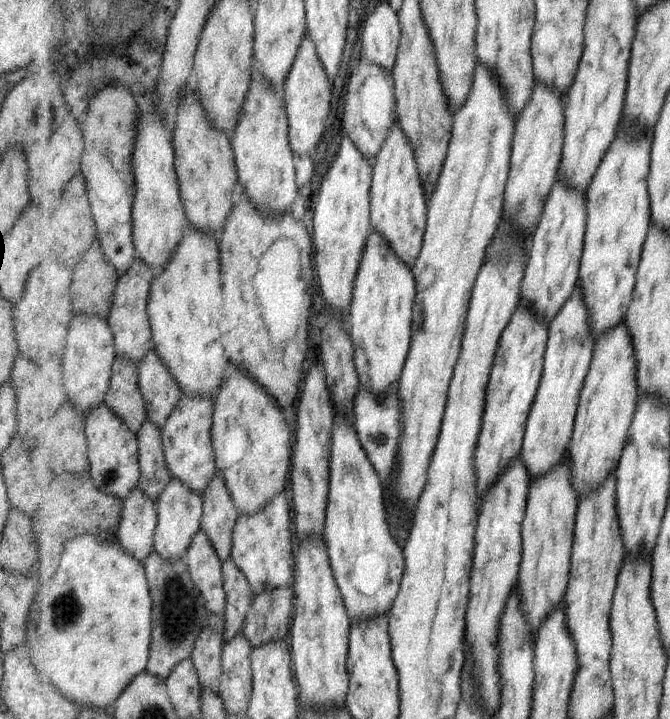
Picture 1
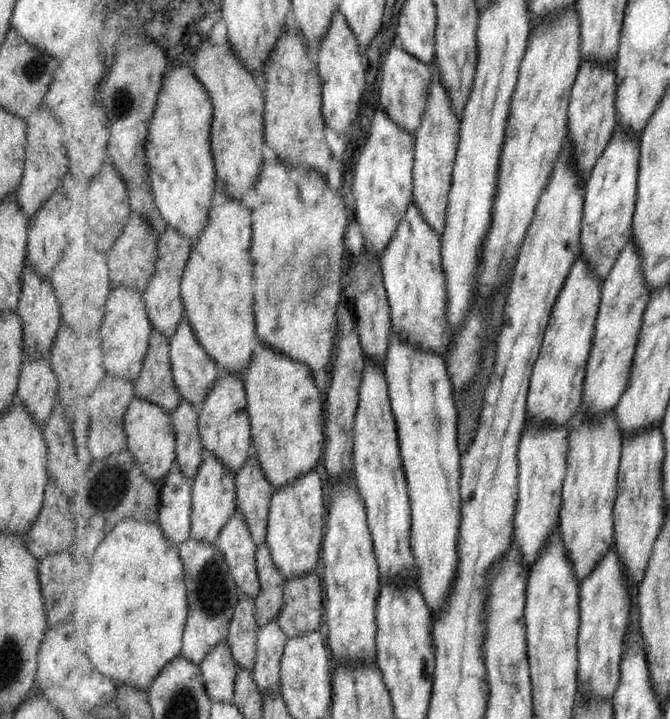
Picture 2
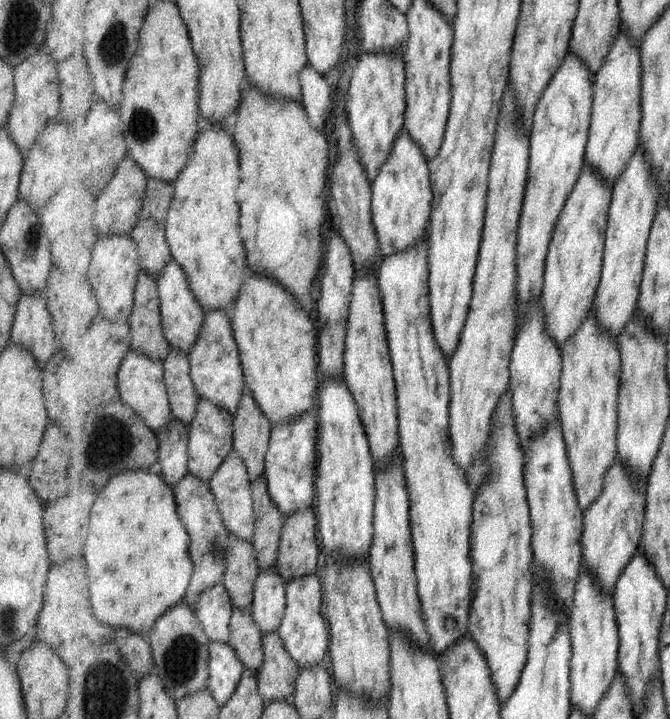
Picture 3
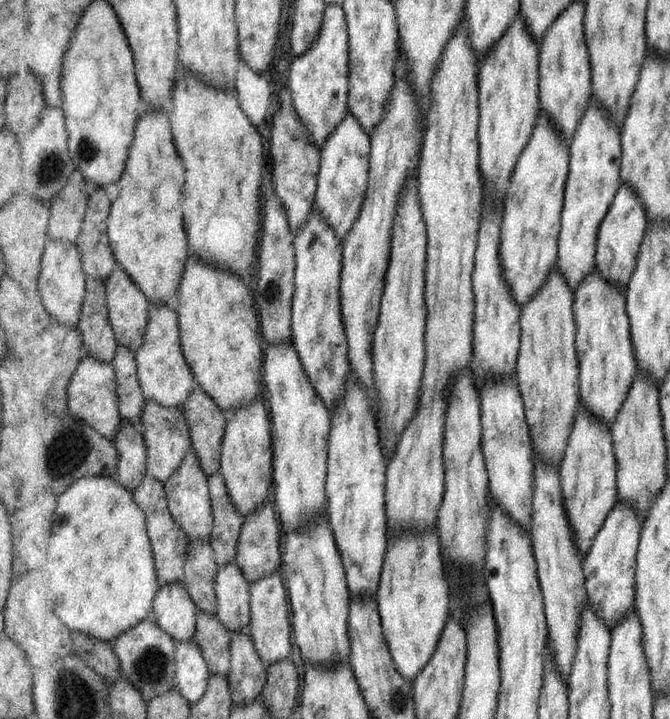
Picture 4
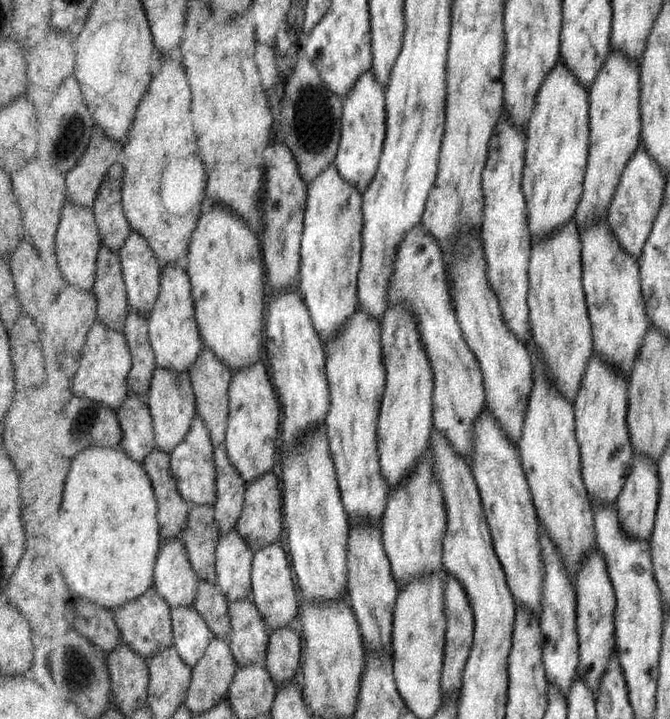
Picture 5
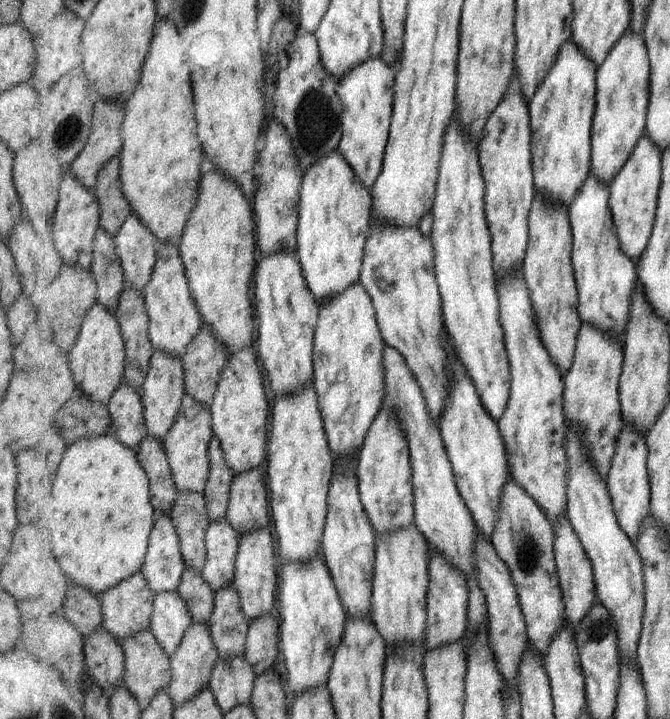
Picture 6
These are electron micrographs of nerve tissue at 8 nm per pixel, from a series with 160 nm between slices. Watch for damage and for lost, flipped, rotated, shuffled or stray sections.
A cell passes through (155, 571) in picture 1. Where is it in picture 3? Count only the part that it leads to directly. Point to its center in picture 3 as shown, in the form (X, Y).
(210, 539)

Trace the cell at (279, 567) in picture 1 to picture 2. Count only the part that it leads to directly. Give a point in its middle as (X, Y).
(299, 514)

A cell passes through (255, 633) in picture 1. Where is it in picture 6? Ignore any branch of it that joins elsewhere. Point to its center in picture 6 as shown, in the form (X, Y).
(249, 510)

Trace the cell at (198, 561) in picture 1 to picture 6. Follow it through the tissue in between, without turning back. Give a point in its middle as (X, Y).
(188, 446)

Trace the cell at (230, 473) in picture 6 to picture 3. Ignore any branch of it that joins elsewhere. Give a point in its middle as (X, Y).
(270, 521)

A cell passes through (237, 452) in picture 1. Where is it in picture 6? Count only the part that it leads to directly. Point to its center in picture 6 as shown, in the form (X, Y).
(218, 248)

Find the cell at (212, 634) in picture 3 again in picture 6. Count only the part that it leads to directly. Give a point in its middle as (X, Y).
(164, 570)

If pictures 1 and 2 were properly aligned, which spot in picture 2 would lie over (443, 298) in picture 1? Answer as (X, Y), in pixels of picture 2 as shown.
(480, 308)

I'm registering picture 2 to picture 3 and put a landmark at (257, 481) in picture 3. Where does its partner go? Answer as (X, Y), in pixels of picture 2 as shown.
(260, 512)

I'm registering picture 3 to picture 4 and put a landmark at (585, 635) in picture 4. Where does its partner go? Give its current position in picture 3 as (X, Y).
(615, 626)

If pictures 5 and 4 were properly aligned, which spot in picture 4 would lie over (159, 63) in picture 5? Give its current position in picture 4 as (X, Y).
(139, 74)

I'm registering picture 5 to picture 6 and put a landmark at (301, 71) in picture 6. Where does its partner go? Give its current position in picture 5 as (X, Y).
(298, 60)

